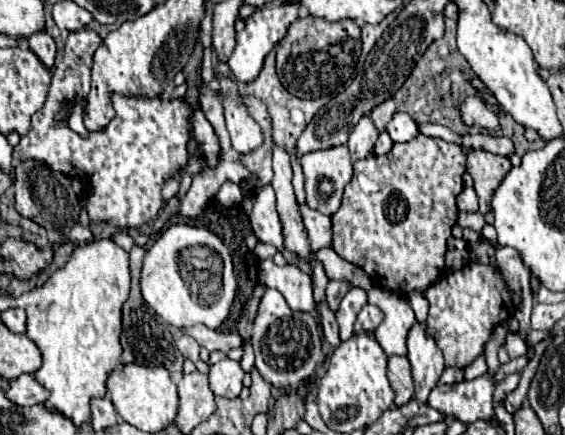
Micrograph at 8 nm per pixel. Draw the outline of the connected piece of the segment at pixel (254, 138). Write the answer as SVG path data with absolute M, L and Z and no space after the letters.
M218 79L218 81L222 87L220 95L224 97L222 105L224 105L224 117L226 117L226 127L230 131L232 147L238 153L248 153L262 143L260 127L242 105L236 83L232 79Z

